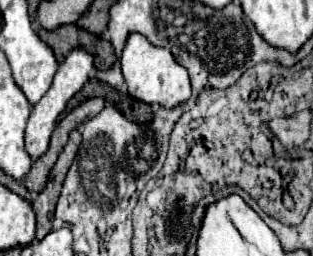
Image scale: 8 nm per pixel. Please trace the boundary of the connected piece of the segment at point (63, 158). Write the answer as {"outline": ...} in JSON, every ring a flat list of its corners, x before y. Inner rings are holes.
{"outline":[[78,131,70,133,68,145,64,147,62,155,58,157,58,163,54,165,54,171,50,173,50,183,44,187,44,191,36,197,36,201,32,203,32,209,36,213,36,239,44,239,50,231,52,231,52,221,54,221,54,209,58,203,58,195,62,191,62,183,64,177,78,153,82,135]]}

